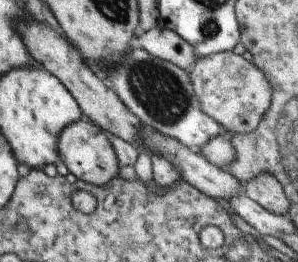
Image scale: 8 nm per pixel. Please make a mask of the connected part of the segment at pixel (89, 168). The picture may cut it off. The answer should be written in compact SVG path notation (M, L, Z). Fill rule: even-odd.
M77 120L75 123L64 127L59 134L58 159L62 161L69 173L77 180L94 186L105 186L111 178L118 176L117 157L111 148L111 144L105 138L95 124L85 120Z

